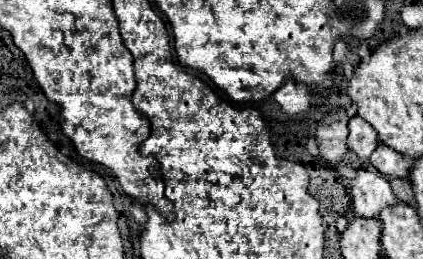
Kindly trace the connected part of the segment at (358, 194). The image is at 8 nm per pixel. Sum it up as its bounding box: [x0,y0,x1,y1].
[350,170,396,218]

